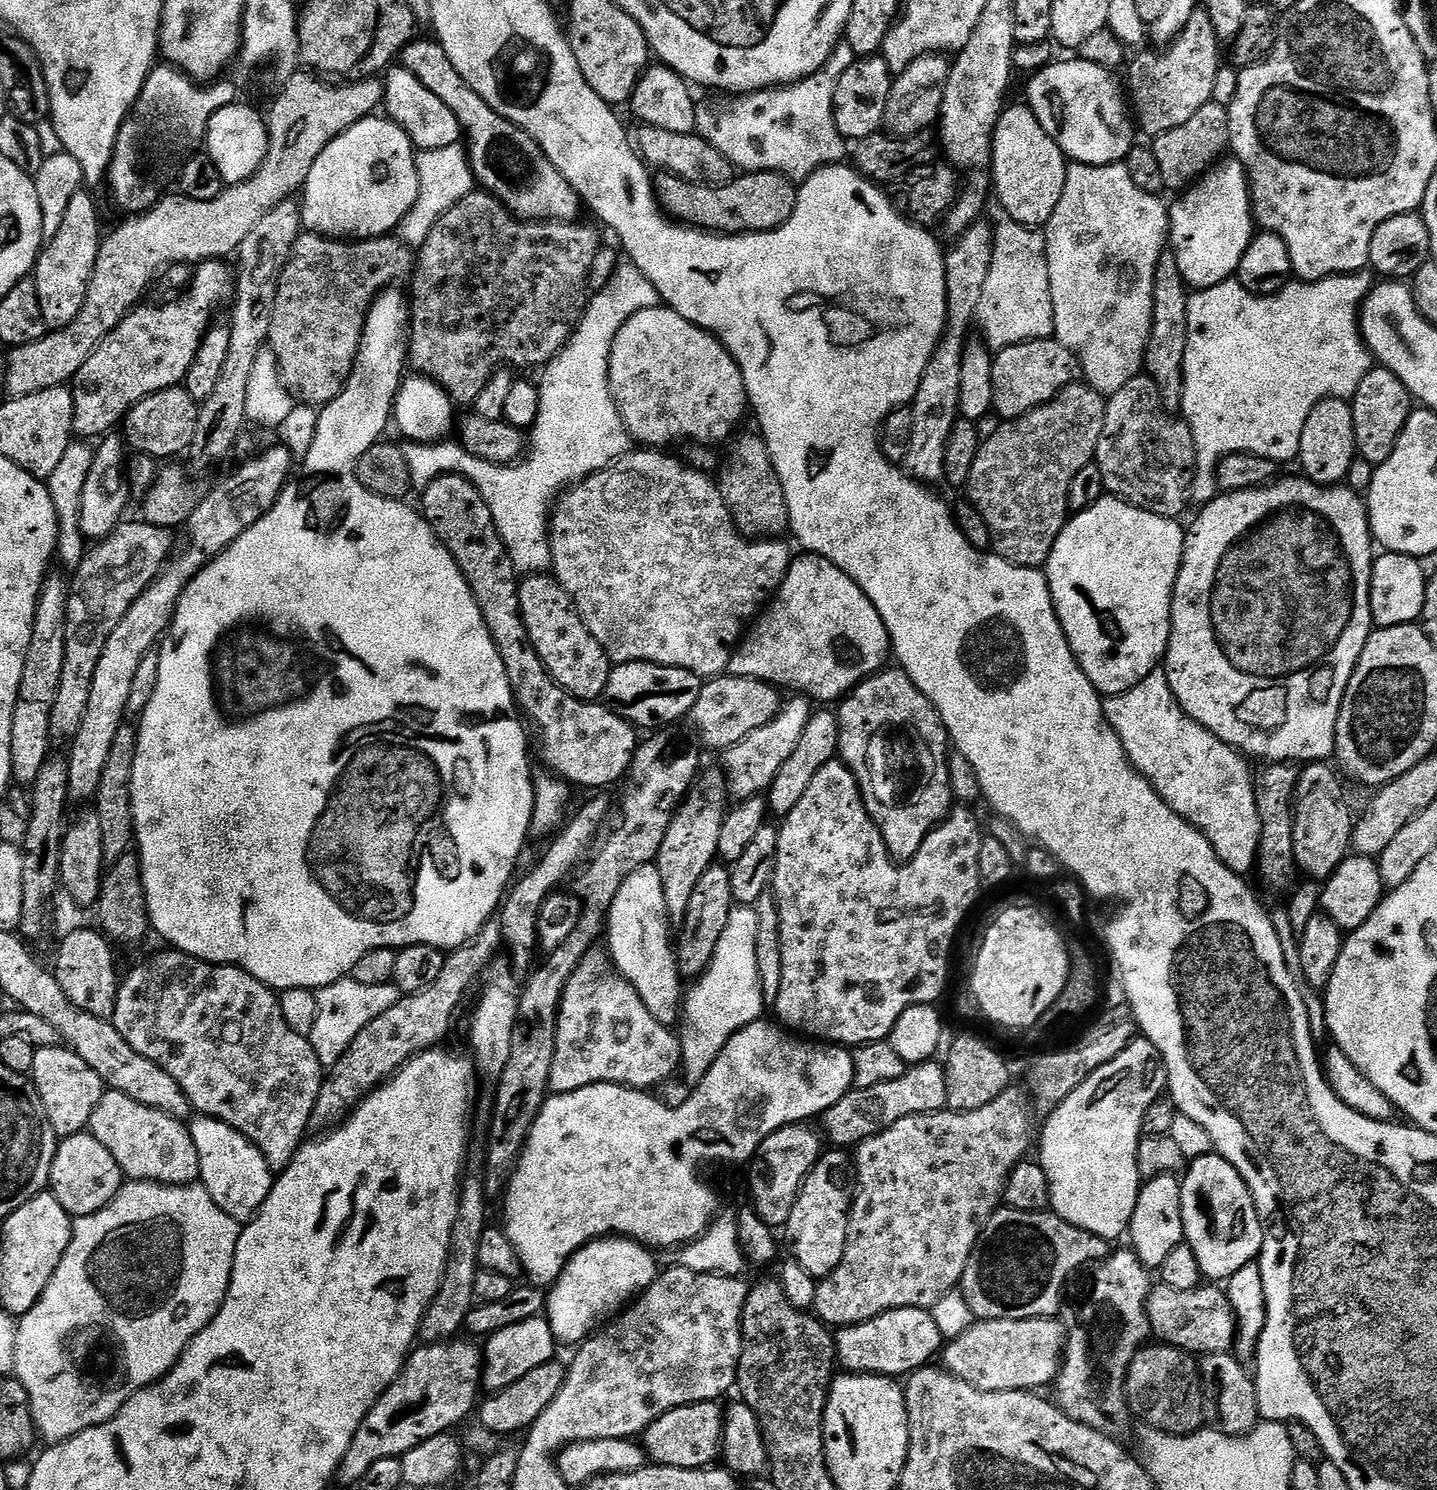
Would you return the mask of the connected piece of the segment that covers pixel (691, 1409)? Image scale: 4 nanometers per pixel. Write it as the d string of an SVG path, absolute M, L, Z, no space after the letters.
M704 1400L700 1404L687 1404L662 1414L642 1433L645 1457L653 1464L674 1466L694 1470L705 1469L717 1463L724 1440L725 1409L715 1400Z

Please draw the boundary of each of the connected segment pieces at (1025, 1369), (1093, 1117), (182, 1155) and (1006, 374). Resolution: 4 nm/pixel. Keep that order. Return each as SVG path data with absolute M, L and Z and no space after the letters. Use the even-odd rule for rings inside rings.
M1041 1318L1039 1320L981 1320L973 1323L958 1338L947 1341L942 1348L943 1367L968 1382L980 1392L1026 1392L1040 1390L1043 1384L1051 1385L1060 1370L1062 1349L1066 1339L1065 1329L1060 1329L1059 1319Z
M1137 1038L1114 1058L1114 1062L1106 1062L1106 1066L1094 1070L1078 1090L1069 1094L1053 1112L1047 1113L1045 1120L1048 1121L1042 1124L1038 1136L1038 1162L1046 1170L1046 1178L1050 1178L1051 1211L1109 1242L1115 1242L1123 1232L1125 1235L1129 1231L1142 1187L1136 1157L1142 1139L1142 1118L1146 1118L1146 1110L1150 1110L1152 1103L1165 1095L1167 1087L1168 1071L1162 1054L1148 1040Z
M105 1091L98 1110L90 1118L87 1131L91 1132L123 1170L129 1181L151 1180L154 1184L195 1184L201 1179L198 1149L191 1137L189 1125L167 1116L156 1108L142 1106L121 1092Z
M1056 339L1036 340L1022 342L1009 348L997 351L992 358L994 370L994 402L992 403L995 415L1000 415L1001 421L1017 420L1025 416L1030 410L1042 406L1053 400L1066 386L1077 383L1081 375L1080 362L1066 346L1062 346Z

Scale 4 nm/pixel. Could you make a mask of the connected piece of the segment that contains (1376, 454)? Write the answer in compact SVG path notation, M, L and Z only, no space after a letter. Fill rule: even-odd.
M1376 366L1366 374L1366 378L1362 378L1362 386L1358 386L1350 403L1354 414L1354 438L1359 459L1369 460L1372 466L1379 466L1386 462L1386 458L1390 458L1396 439L1402 434L1414 411L1412 396L1391 370Z

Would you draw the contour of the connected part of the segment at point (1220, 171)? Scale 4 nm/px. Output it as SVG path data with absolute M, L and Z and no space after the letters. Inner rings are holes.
M1224 158L1215 166L1208 168L1199 179L1195 181L1183 194L1177 195L1176 201L1171 201L1168 209L1168 240L1170 241L1170 251L1176 256L1178 262L1178 270L1182 270L1182 278L1189 289L1199 290L1201 288L1209 288L1210 286L1218 286L1223 280L1233 279L1238 270L1238 266L1242 262L1242 254L1246 254L1246 246L1252 241L1254 235L1254 221L1252 218L1252 197L1248 195L1248 175L1244 172L1242 162L1235 158Z

